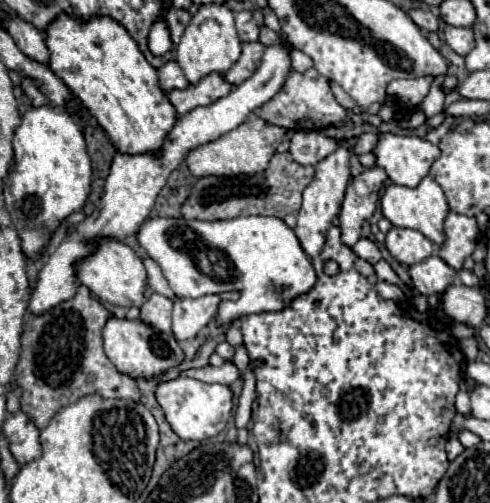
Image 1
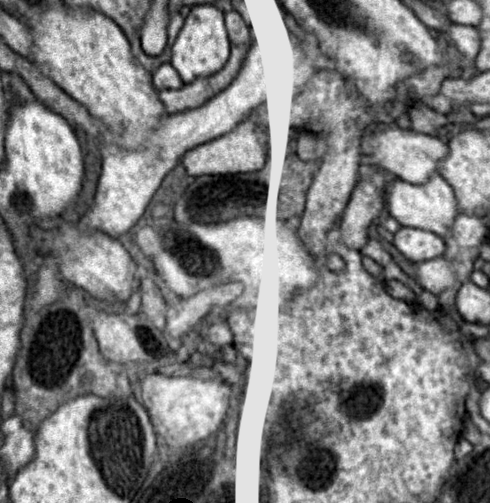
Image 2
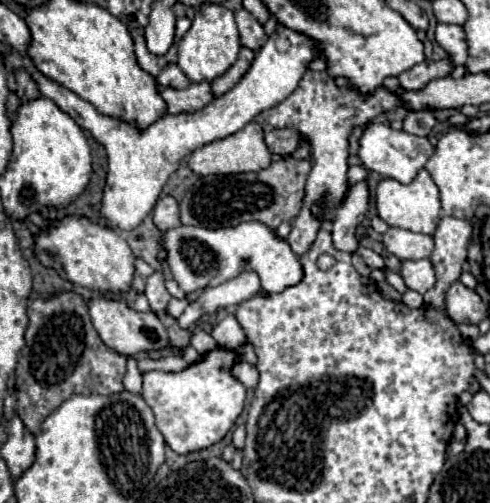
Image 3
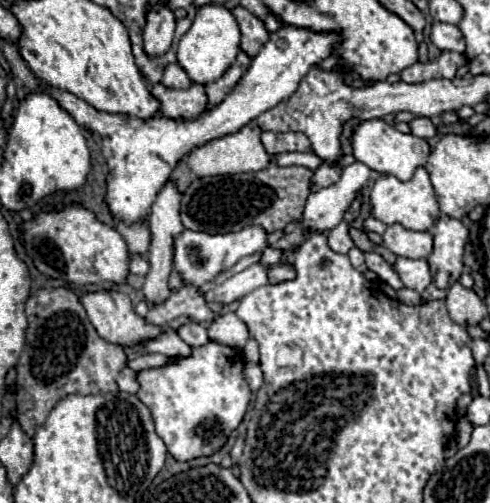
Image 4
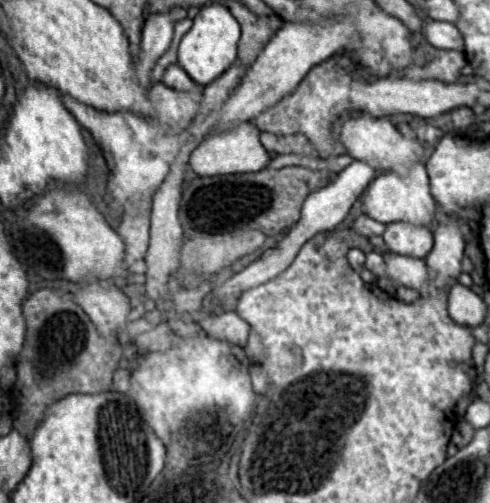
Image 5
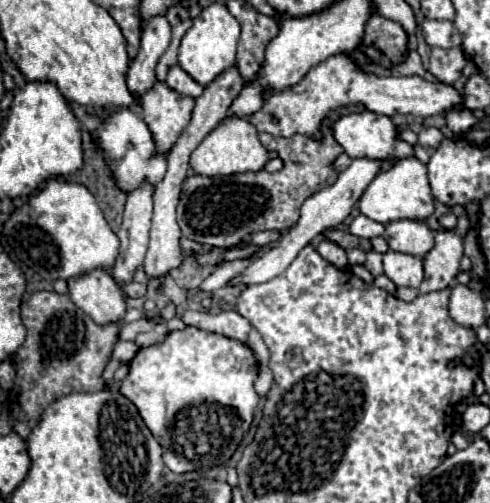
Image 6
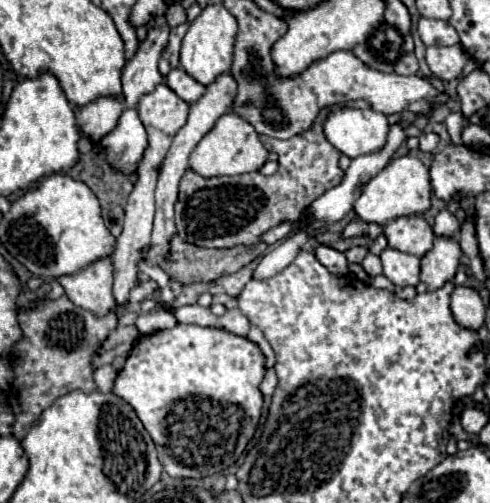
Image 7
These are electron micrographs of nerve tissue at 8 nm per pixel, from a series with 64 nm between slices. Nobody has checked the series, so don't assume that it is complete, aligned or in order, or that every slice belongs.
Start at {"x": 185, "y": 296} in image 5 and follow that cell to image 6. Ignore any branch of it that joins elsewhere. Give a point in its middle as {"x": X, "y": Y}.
{"x": 216, "y": 282}

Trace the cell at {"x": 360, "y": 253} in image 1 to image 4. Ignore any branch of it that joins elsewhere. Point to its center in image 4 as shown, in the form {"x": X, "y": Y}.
{"x": 375, "y": 263}

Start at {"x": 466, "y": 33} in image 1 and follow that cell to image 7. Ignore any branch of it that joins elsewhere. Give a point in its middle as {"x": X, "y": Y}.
{"x": 433, "y": 32}

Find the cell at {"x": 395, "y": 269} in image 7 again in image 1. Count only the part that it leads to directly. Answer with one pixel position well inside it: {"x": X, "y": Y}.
{"x": 433, "y": 276}

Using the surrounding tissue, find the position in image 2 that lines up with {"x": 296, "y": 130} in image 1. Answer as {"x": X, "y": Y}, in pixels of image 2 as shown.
{"x": 305, "y": 130}

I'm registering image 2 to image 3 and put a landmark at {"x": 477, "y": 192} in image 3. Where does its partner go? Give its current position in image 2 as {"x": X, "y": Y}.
{"x": 488, "y": 191}

